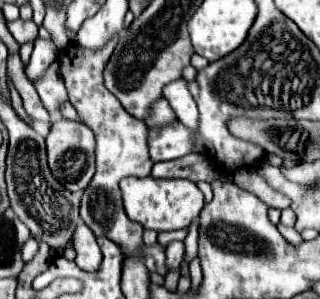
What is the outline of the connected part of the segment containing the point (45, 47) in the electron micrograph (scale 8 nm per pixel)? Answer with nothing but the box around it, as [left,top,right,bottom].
[26,38,58,80]

